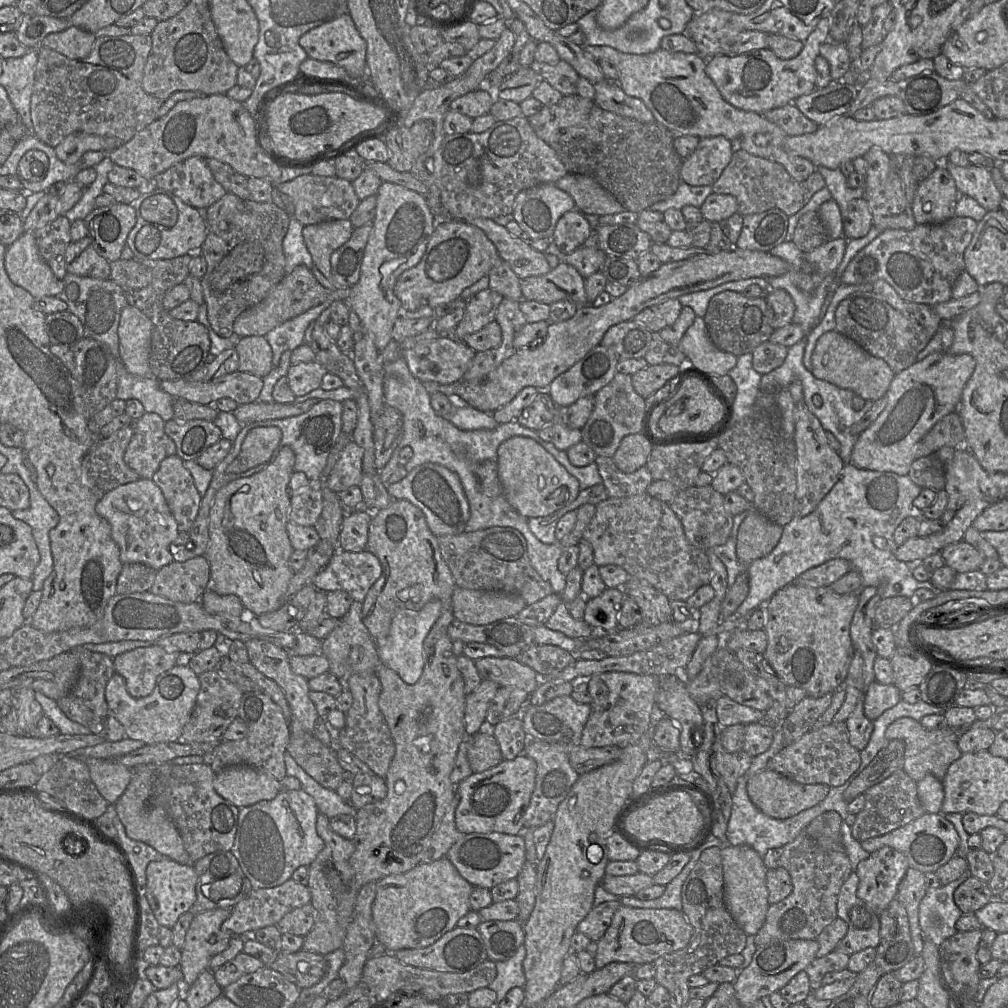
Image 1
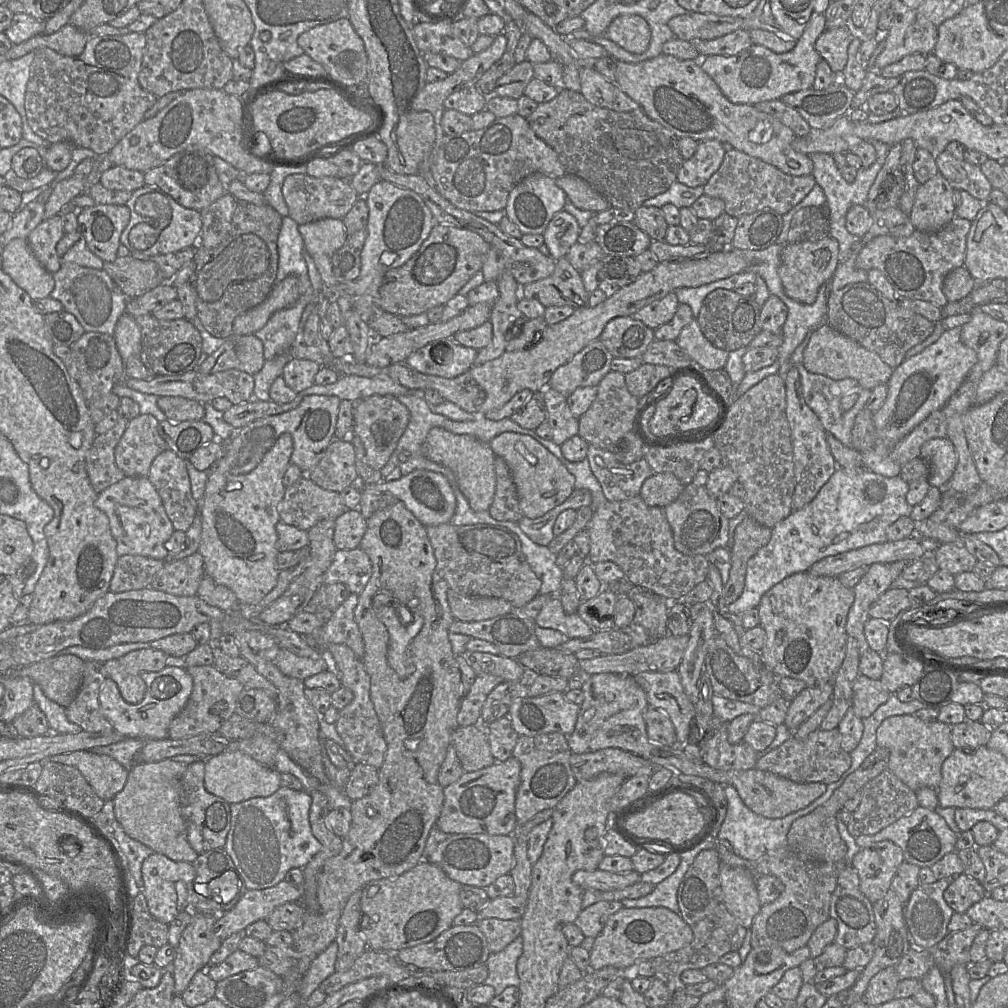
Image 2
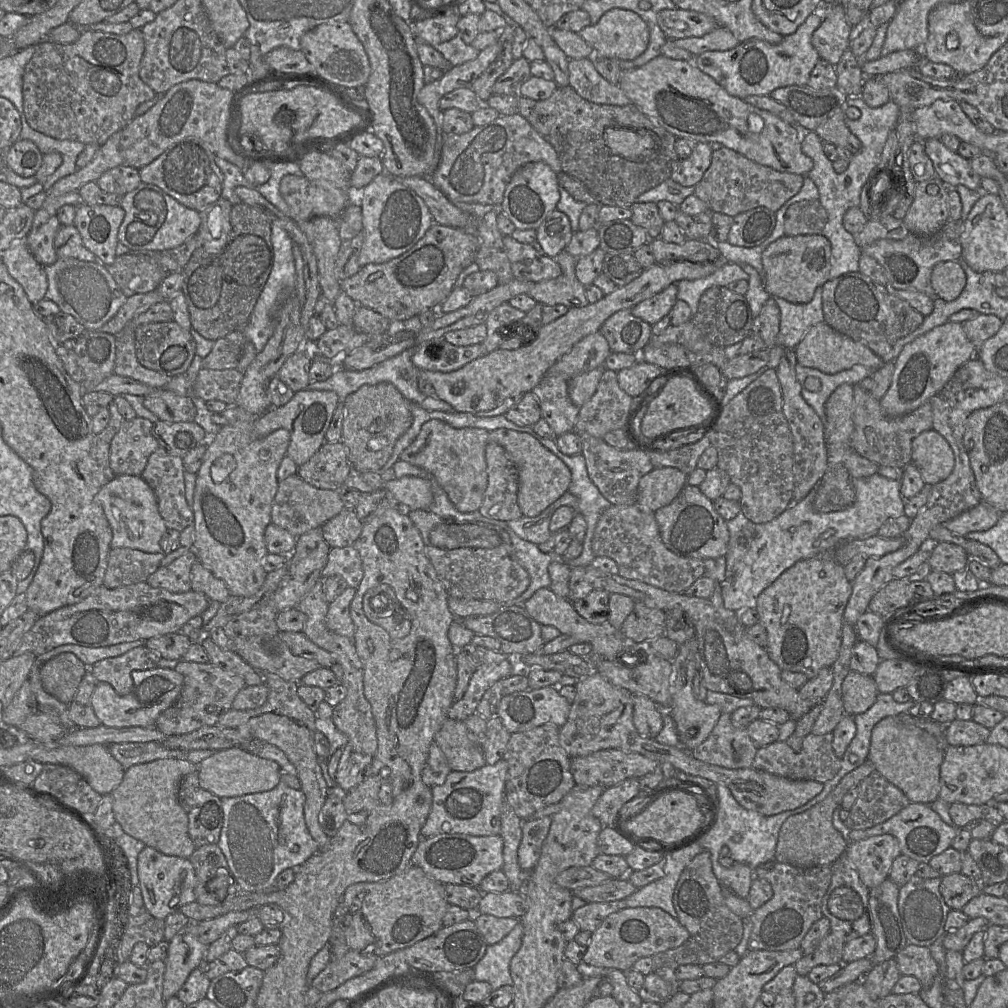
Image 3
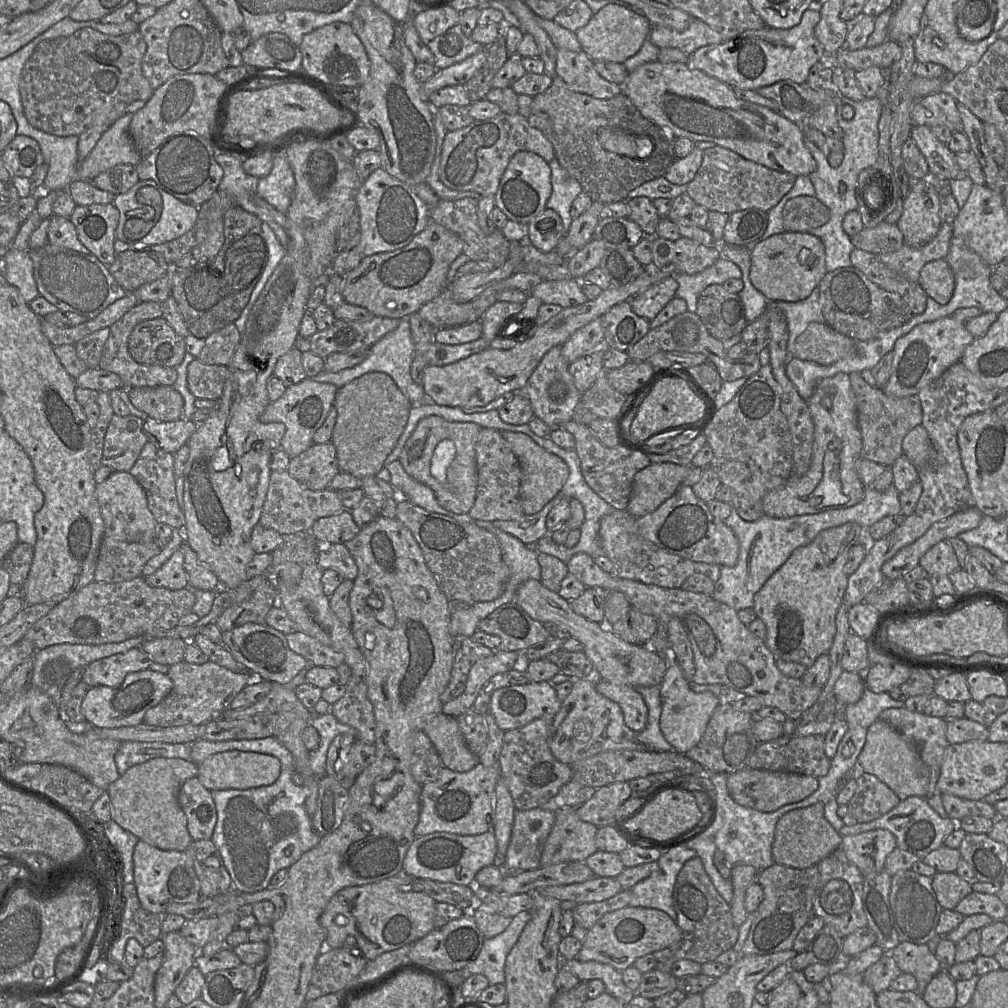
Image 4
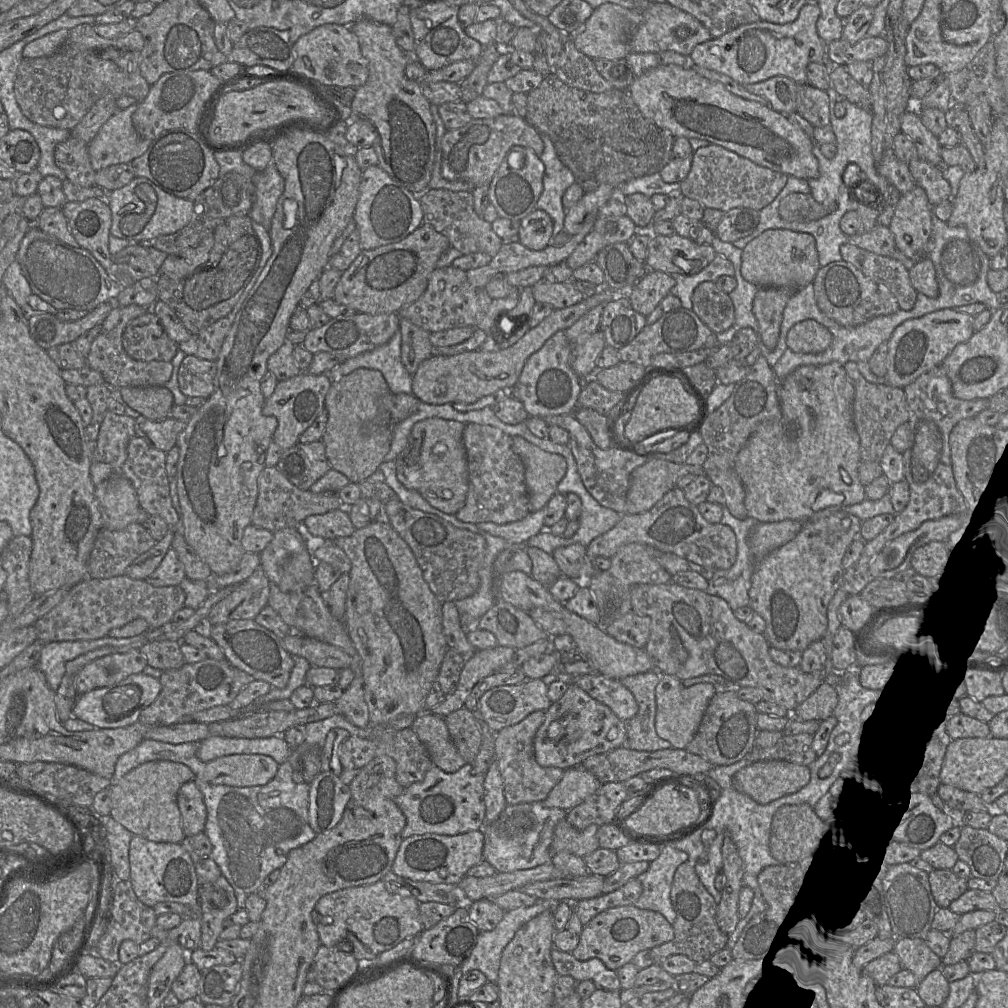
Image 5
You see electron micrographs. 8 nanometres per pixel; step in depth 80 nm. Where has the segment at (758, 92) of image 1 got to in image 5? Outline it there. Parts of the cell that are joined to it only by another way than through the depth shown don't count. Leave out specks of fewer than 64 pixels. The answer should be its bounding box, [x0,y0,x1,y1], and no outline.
[690,3,827,85]

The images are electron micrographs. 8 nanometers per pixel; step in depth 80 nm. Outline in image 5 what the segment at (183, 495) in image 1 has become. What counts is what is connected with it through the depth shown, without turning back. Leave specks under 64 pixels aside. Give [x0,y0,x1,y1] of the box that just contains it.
[119,436,181,531]

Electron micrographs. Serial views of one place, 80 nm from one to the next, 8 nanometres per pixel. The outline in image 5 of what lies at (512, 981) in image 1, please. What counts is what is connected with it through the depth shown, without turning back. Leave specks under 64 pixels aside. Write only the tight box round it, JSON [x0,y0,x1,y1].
[460,900,557,983]

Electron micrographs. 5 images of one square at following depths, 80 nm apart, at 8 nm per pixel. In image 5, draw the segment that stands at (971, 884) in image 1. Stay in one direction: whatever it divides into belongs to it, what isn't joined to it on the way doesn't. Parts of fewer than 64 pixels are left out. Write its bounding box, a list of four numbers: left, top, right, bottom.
[928,869,968,908]

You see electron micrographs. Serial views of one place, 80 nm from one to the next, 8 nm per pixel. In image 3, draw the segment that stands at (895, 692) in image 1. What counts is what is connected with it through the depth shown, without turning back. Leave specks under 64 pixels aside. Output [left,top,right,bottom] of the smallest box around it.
[842,670,879,716]

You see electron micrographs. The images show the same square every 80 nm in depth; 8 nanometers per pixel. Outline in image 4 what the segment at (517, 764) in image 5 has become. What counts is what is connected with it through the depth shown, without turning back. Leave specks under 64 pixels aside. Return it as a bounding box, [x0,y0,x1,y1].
[498,715,572,810]

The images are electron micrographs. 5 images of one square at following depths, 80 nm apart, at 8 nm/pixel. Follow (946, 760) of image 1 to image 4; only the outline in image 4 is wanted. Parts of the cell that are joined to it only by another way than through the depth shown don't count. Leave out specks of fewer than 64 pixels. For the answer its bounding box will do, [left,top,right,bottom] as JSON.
[857,719,929,800]

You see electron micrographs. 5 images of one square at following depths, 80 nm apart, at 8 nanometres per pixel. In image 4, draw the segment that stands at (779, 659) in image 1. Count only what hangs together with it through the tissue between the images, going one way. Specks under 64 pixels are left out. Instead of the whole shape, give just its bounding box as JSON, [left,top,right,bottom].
[753,522,864,668]

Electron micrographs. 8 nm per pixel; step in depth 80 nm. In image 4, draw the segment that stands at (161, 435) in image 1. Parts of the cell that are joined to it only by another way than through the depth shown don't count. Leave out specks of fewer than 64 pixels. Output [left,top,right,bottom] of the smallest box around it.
[102,415,149,472]

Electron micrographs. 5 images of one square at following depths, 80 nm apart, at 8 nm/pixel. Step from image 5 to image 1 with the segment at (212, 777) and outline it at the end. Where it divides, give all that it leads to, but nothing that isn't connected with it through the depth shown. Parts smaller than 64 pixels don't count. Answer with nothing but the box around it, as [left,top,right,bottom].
[215,766,280,808]

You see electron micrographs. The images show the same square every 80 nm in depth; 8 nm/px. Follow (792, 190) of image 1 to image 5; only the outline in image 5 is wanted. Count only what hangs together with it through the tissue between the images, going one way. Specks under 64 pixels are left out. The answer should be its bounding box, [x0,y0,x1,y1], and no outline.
[680,144,788,212]

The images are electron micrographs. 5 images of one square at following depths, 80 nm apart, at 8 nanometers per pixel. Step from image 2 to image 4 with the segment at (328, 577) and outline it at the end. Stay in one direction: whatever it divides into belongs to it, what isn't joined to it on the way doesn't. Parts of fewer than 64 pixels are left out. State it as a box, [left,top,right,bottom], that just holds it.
[317,544,358,581]

